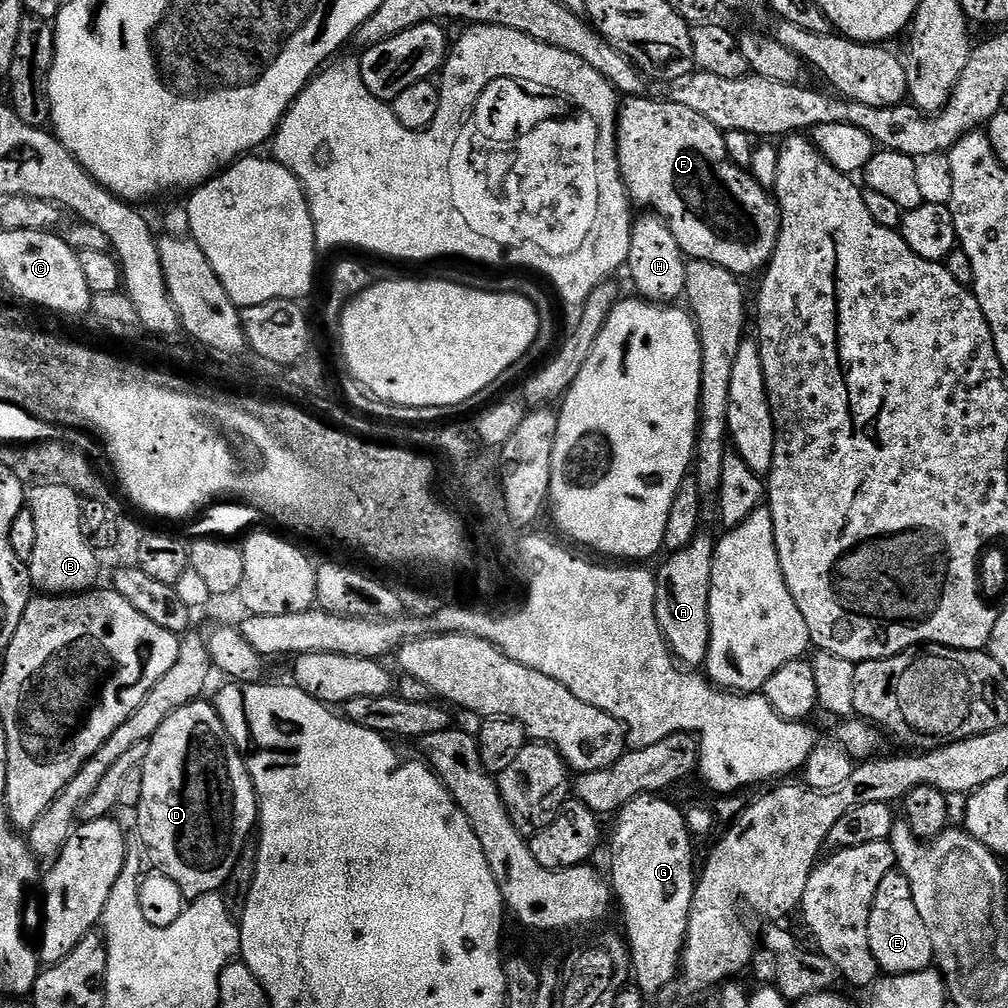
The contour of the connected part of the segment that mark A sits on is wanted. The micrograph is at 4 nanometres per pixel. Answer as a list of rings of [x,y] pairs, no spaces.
[[[698,534],[682,550],[671,553],[656,578],[656,617],[672,655],[684,666],[703,665],[710,646],[710,578],[716,545],[713,537]]]

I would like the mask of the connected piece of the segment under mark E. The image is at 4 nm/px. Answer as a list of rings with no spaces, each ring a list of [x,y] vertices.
[[[893,870],[882,878],[882,886],[878,886],[878,894],[874,894],[874,902],[870,910],[870,950],[874,950],[876,967],[881,973],[901,976],[911,972],[922,972],[931,969],[934,964],[934,942],[930,942],[930,934],[922,918],[918,918],[918,906],[914,906],[914,894],[910,890],[910,882],[899,870]]]

